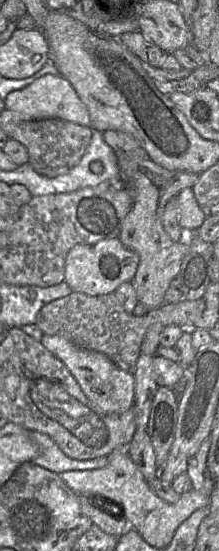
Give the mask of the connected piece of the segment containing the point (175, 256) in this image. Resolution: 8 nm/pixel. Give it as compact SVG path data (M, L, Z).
M116 153L124 187L132 195L133 203L122 224L119 239L129 250L139 256L139 263L132 280L137 301L152 310L164 304L164 296L171 282L178 276L181 263L189 251L186 239L173 242L162 226L162 213L168 201L184 188L192 188L199 175L168 170L151 159L130 157Z

